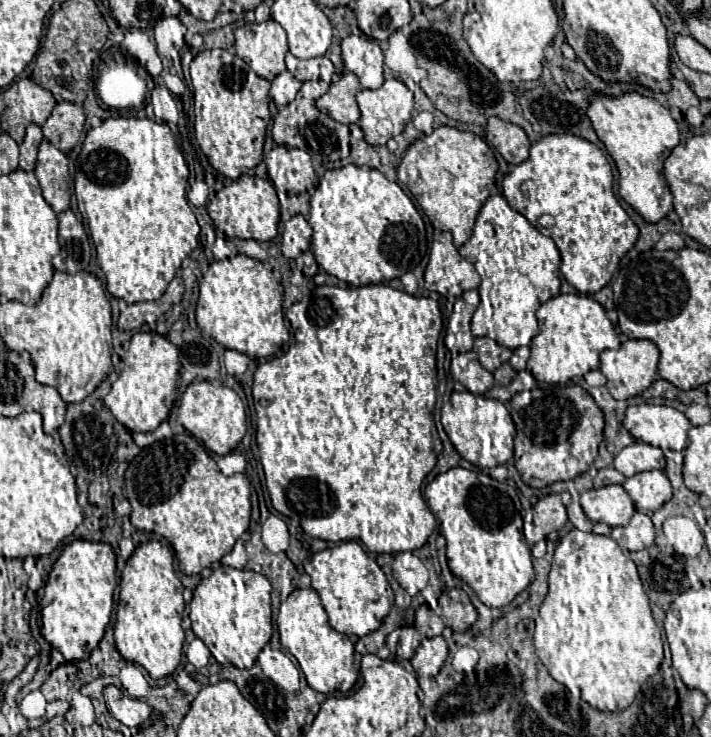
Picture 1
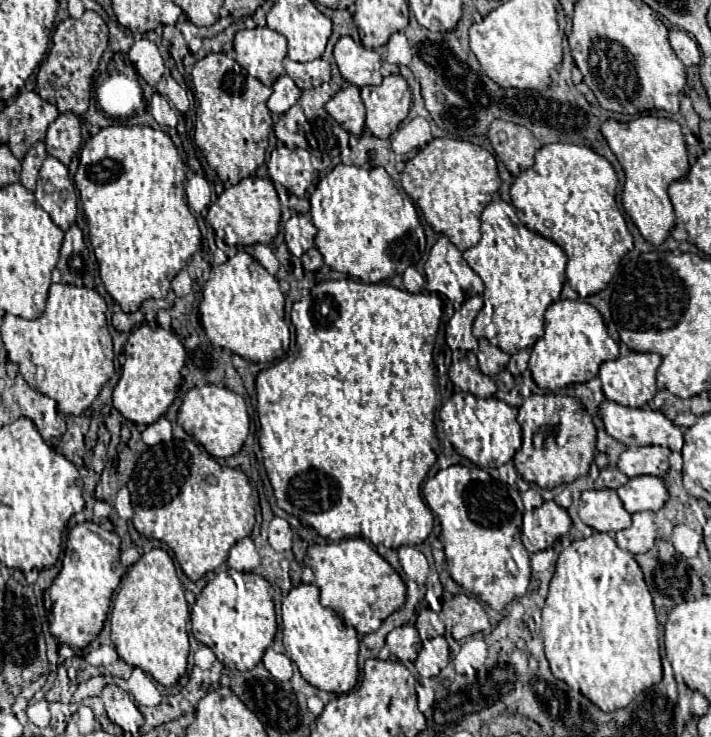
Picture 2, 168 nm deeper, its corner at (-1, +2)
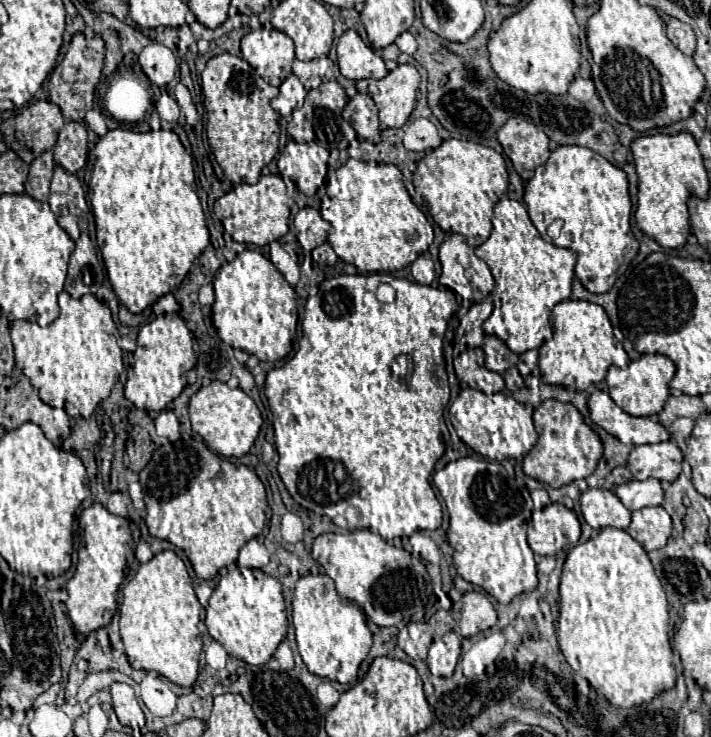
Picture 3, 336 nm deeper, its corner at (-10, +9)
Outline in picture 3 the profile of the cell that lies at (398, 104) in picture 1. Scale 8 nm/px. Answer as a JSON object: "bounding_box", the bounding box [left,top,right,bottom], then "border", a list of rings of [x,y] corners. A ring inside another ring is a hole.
{"bounding_box":[356,64,420,128],"border":[[[398,64],[398,68],[394,68],[392,72],[388,72],[386,78],[382,80],[362,79],[356,82],[356,89],[372,96],[378,112],[380,112],[380,122],[386,128],[402,128],[408,120],[408,116],[412,114],[414,106],[416,106],[416,92],[418,92],[418,84],[420,84],[420,74],[414,66],[410,64]]]}

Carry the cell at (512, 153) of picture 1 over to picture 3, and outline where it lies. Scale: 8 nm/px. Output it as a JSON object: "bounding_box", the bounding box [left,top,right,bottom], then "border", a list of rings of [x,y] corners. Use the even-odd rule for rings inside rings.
{"bounding_box":[496,118,550,182],"border":[[[510,118],[498,130],[496,138],[524,182],[528,182],[534,176],[534,170],[550,156],[548,136],[522,118]]]}

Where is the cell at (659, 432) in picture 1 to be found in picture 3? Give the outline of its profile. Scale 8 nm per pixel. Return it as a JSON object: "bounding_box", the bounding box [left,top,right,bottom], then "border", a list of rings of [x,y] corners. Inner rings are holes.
{"bounding_box":[588,390,670,446],"border":[[[602,390],[590,392],[588,410],[594,424],[602,426],[608,434],[612,434],[624,444],[640,446],[640,444],[658,444],[670,440],[670,434],[656,418],[634,418],[626,414]]]}

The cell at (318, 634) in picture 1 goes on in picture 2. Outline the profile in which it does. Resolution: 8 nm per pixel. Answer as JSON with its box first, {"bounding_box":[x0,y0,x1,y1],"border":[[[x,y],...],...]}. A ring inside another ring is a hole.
{"bounding_box":[283,585,359,693],"border":[[[297,585],[283,599],[283,647],[287,657],[299,667],[303,679],[321,691],[347,693],[359,677],[357,631],[347,627],[341,617],[319,603],[317,585]]]}

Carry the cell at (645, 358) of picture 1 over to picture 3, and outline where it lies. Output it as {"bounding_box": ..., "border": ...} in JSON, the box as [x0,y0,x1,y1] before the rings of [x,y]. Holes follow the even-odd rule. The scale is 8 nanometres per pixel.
{"bounding_box":[606,354,674,416],"border":[[[644,354],[638,360],[630,362],[626,368],[612,366],[606,376],[610,398],[630,416],[656,416],[666,404],[668,382],[674,378],[674,362],[660,354]]]}

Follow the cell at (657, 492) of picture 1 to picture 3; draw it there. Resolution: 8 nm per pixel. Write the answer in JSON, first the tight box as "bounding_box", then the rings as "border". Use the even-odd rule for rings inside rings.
{"bounding_box":[616,478,664,512],"border":[[[648,478],[642,482],[632,480],[626,484],[620,484],[616,488],[616,496],[632,512],[640,510],[640,508],[648,508],[648,506],[660,506],[664,500],[662,486],[656,478]]]}

